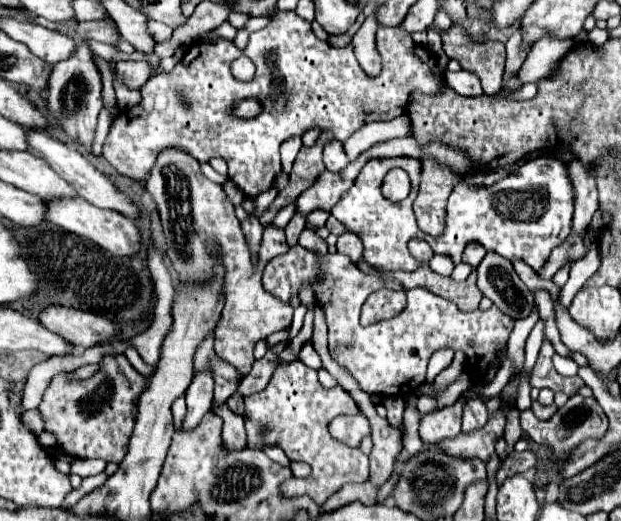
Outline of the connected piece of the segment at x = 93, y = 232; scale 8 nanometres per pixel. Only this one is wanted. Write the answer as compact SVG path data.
M73 196L73 198L49 198L45 200L45 218L49 222L55 222L57 226L71 230L79 236L89 238L91 242L103 246L105 250L109 250L115 256L131 256L139 250L139 230L135 226L135 222L123 214L117 214L115 210L107 210L107 208L97 208L91 206L87 200Z

